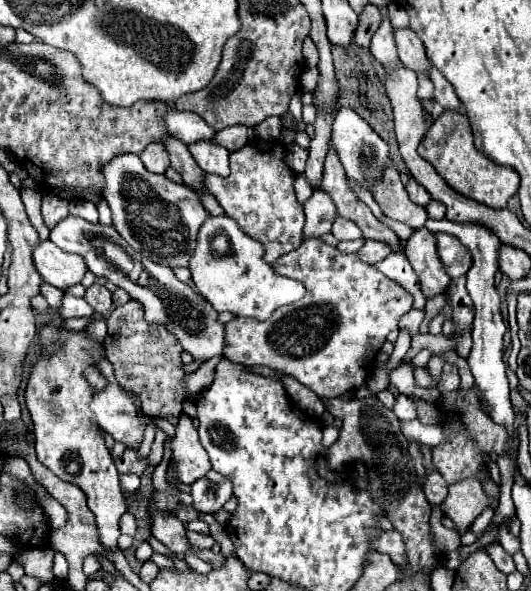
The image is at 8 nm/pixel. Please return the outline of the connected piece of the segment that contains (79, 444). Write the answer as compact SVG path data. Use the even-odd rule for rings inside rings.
M44 325L38 335L42 349L54 347L56 343L60 343L60 347L50 355L40 351L40 357L30 369L28 385L24 391L24 401L34 423L34 437L38 439L34 445L36 457L62 481L74 483L86 493L90 511L96 515L102 545L108 549L116 549L120 537L118 521L126 511L126 499L120 489L114 459L104 445L100 425L90 413L94 389L82 375L86 367L96 367L98 359L106 357L106 349L102 343L90 339L86 331L66 333L62 331L62 327Z

